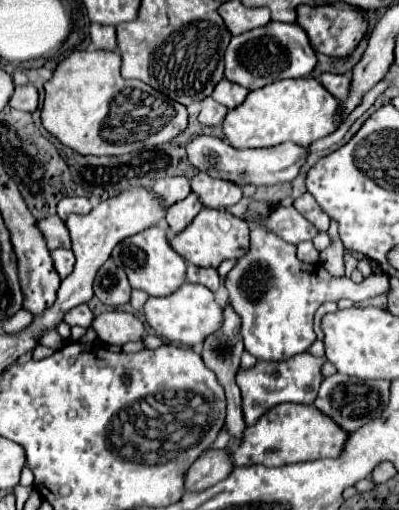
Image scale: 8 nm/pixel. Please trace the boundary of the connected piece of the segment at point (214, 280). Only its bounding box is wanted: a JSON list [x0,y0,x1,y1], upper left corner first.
[188,264,220,292]

